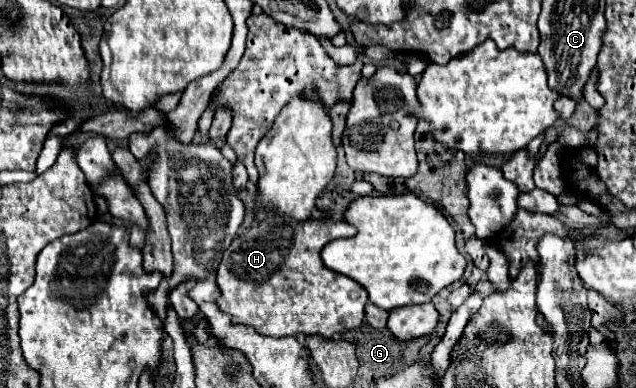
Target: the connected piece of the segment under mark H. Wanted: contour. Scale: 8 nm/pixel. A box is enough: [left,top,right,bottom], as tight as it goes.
[217,215,367,337]

